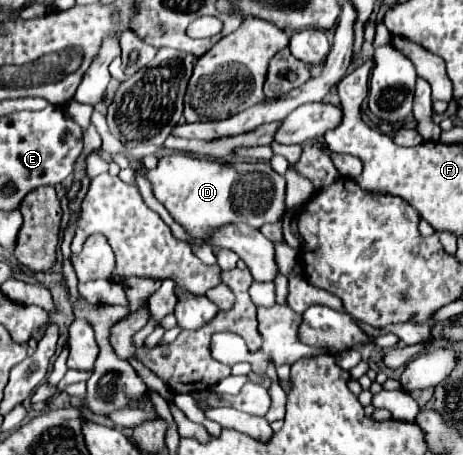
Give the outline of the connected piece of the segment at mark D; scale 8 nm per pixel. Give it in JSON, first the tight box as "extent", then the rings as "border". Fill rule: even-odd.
{"extent":[98,126,286,240],"border":[[[104,126],[98,132],[102,136],[102,150],[124,156],[130,162],[130,168],[152,184],[156,200],[166,206],[170,216],[196,238],[206,240],[208,230],[214,230],[222,224],[246,222],[252,228],[260,228],[262,224],[278,222],[284,216],[286,182],[284,176],[276,174],[268,162],[220,166],[218,162],[206,162],[186,154],[170,154],[160,158],[156,168],[146,170]]]}

